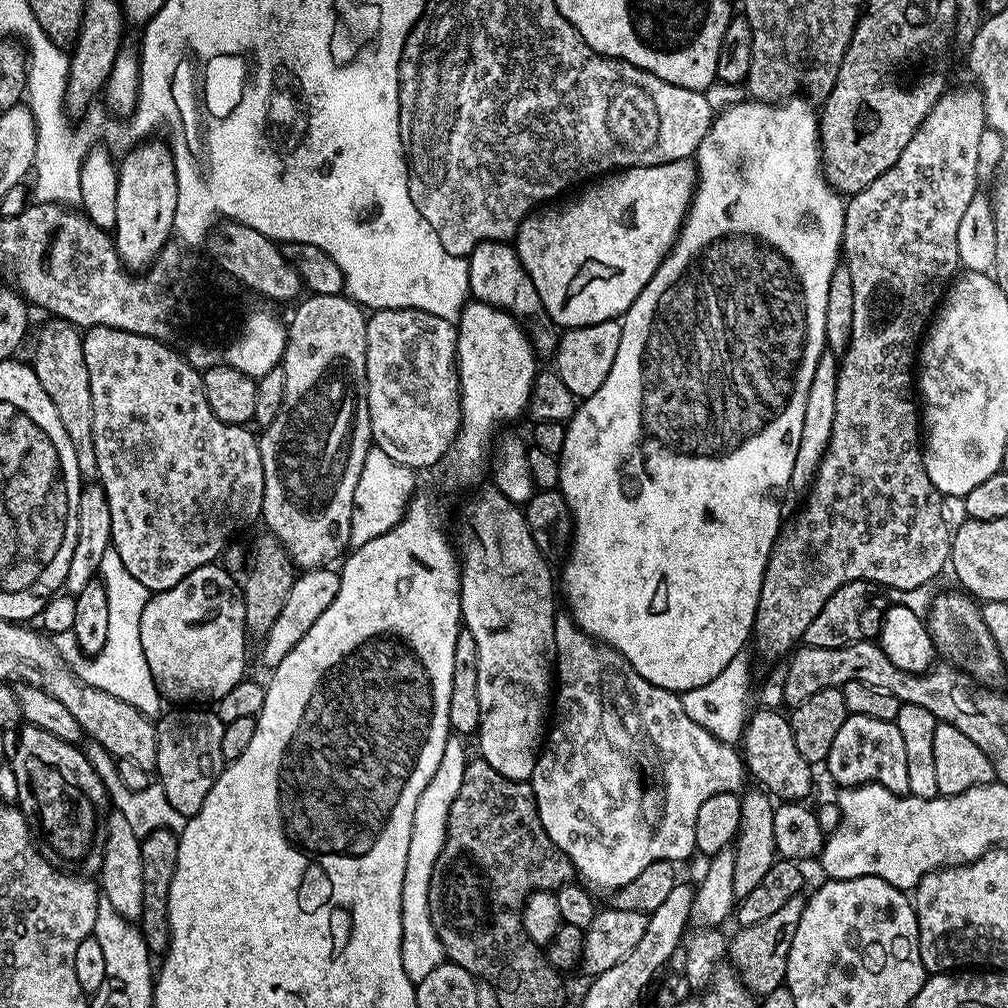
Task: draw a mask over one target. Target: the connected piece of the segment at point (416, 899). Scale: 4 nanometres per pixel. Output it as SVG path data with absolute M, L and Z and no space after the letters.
M449 735L446 750L442 750L442 762L438 762L434 778L430 778L426 790L422 790L418 806L414 806L414 830L410 830L406 878L402 878L402 970L406 970L406 978L410 978L414 985L420 984L422 978L427 978L432 971L438 970L438 966L446 960L444 947L430 918L430 880L438 856L442 854L442 846L446 842L450 806L454 806L458 790L462 790L462 778L466 774L466 766L470 759L470 753L464 749L464 744L465 737Z

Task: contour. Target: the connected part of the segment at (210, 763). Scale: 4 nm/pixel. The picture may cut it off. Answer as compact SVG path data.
M212 710L176 711L180 712L172 712L169 716L161 715L155 721L158 738L155 775L166 798L170 798L170 806L174 806L178 814L187 818L202 810L206 794L210 794L214 782L226 767L222 754L222 734L225 725Z

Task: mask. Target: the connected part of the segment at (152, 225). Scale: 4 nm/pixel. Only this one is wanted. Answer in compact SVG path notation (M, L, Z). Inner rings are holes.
M145 143L127 153L128 157L118 166L117 222L114 229L116 253L124 267L133 274L143 273L155 264L163 248L169 247L174 236L174 214L178 210L178 178L171 151L160 144Z

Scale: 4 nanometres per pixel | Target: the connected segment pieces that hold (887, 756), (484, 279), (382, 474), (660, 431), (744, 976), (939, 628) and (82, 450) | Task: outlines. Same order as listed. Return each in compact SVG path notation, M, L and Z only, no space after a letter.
M849 714L830 746L827 768L833 782L841 784L839 787L844 790L859 788L862 784L881 784L886 790L904 794L910 786L906 774L906 745L902 742L902 733L895 722L882 718Z
M487 240L474 246L474 250L466 259L470 274L468 290L471 299L500 308L503 312L509 312L511 316L516 317L524 331L528 333L532 347L537 353L555 353L558 341L557 325L552 323L548 311L542 306L542 298L538 298L538 289L535 288L534 282L530 282L530 274L526 274L515 247L507 240Z
M369 448L362 474L358 478L358 487L354 489L356 507L352 510L350 526L352 548L361 548L366 542L378 538L378 534L386 534L386 530L404 517L417 491L416 476L413 469L402 466L402 462L394 462L394 458L390 458L390 454L385 454L381 448Z
M801 95L793 96L789 99L779 101L775 104L767 104L759 98L747 98L740 104L730 105L723 109L713 119L710 130L706 138L696 148L694 163L698 183L696 191L692 194L692 202L688 209L688 217L684 219L684 225L680 228L680 234L672 251L669 252L654 278L646 282L642 294L634 298L634 302L628 308L622 317L622 343L618 345L618 355L614 357L614 366L610 366L610 374L606 374L606 382L602 382L599 390L594 390L594 394L583 397L582 403L577 407L575 414L566 424L566 442L562 446L559 454L560 461L560 483L558 491L564 495L566 502L570 506L572 515L572 543L566 559L563 561L564 567L564 596L568 599L567 611L570 613L576 625L582 629L588 636L594 637L602 644L608 644L614 650L618 650L654 686L658 686L667 692L683 694L694 690L698 686L706 686L734 658L734 654L745 651L750 637L754 632L756 622L756 611L758 610L758 598L762 590L764 581L764 571L768 565L768 555L772 552L772 547L776 545L776 538L780 535L782 519L780 520L780 499L790 488L790 474L794 470L794 457L798 454L798 438L802 438L802 417L806 414L806 394L810 394L810 382L814 379L814 370L818 370L820 355L825 352L826 345L824 335L826 334L826 294L830 291L830 278L834 274L836 265L842 260L842 245L844 243L844 209L846 200L841 193L835 192L828 185L828 179L824 177L824 166L820 158L820 122L817 109L812 109L813 101Z
M803 895L790 898L790 902L786 902L778 914L770 914L770 918L754 922L754 926L740 928L737 936L731 937L730 964L739 973L745 987L757 997L769 996L785 983L790 942L794 942L794 930L798 930L798 918L802 918L805 901Z
M963 590L940 592L932 596L926 609L926 623L932 640L936 643L937 653L945 661L967 672L981 686L999 685L1000 675L1006 671L1002 654L990 634L990 626L980 613L981 605Z
M52 318L47 322L38 338L32 358L35 376L53 402L63 429L70 438L81 477L92 480L97 477L97 454L94 449L94 406L90 395L90 378L86 369L83 335L68 320Z

